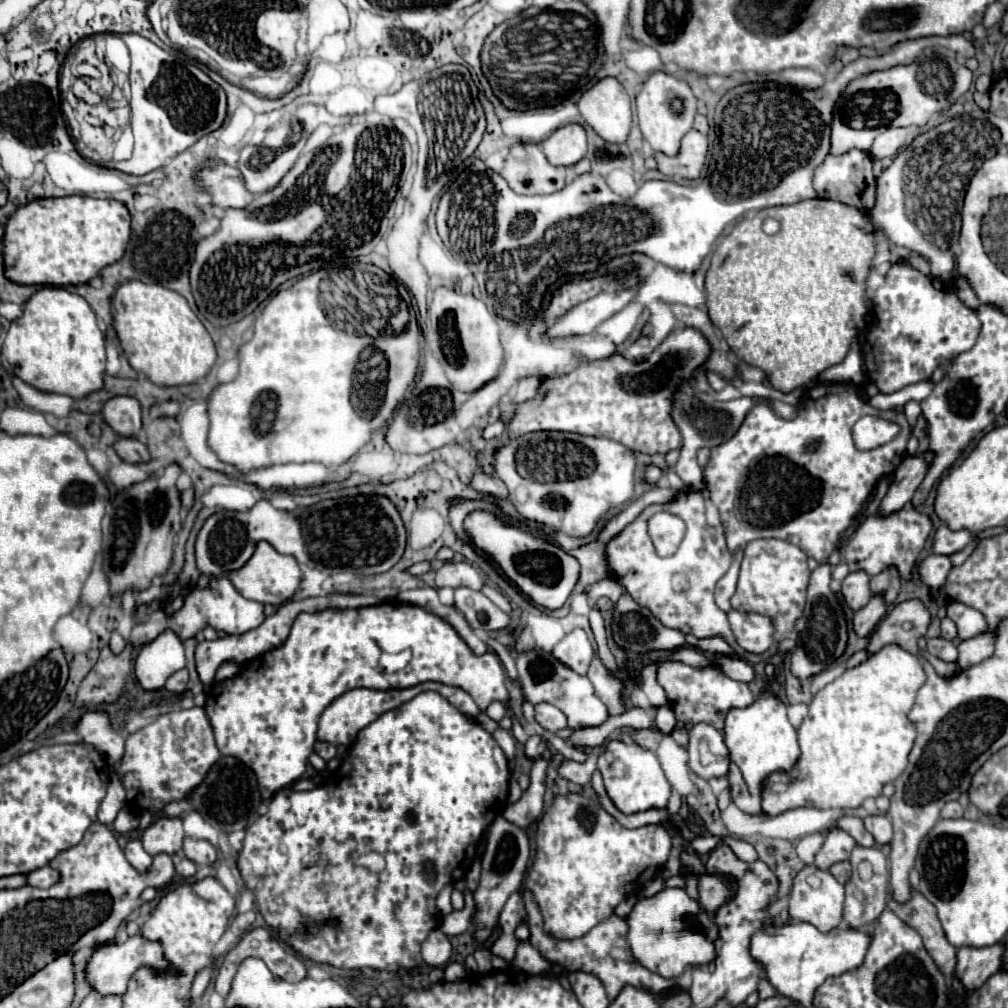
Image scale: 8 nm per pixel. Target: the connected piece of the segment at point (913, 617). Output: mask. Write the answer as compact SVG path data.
M912 599L896 605L888 617L878 625L878 629L870 635L870 643L866 647L868 655L878 653L884 645L898 645L906 649L912 655L918 655L918 637L926 635L926 629L930 625L930 613L928 609Z

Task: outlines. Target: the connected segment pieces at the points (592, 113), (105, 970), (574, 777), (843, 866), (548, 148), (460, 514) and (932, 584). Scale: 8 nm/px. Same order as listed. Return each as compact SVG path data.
M604 77L594 87L582 93L576 103L584 121L610 143L624 143L632 123L630 97L614 79Z
M134 935L126 943L106 943L106 945L98 947L92 953L90 961L86 963L84 975L86 975L88 985L94 991L98 991L100 995L122 995L126 991L130 975L142 965L150 965L154 969L162 969L162 967L166 967L166 959L162 955L160 943L152 943L148 939L142 939L140 935Z
M588 755L588 763L586 765L580 765L576 761L562 761L560 767L558 767L558 775L562 779L568 779L572 783L580 783L580 785L586 785L590 783L590 777L596 769L596 755Z
M840 861L840 863L834 863L830 867L830 873L838 879L838 883L846 883L850 879L850 863L848 861Z
M570 123L556 129L542 141L542 151L552 165L570 167L586 155L586 131L582 125Z
M458 497L458 499L450 501L448 517L450 517L450 525L452 525L452 531L456 533L456 537L466 539L466 535L462 531L462 519L474 509L494 509L494 507L492 507L492 501L488 501L488 499L462 499L462 497Z
M928 555L918 567L920 581L924 585L928 585L930 589L938 589L944 585L950 567L952 567L952 563L946 555Z

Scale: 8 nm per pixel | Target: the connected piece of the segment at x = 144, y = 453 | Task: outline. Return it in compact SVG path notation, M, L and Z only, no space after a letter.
M118 437L118 441L112 445L114 451L128 463L142 463L150 459L150 453L142 441L136 437Z

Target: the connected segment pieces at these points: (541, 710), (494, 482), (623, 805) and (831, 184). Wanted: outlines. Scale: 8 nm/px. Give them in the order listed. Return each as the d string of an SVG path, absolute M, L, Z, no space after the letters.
M538 703L534 711L536 711L536 723L546 731L558 731L566 727L566 715L558 707L550 703Z
M476 471L476 473L472 475L470 485L472 485L476 491L486 493L486 495L492 495L492 497L502 497L502 499L508 497L506 485L504 485L496 475L488 475L488 473Z
M610 741L604 749L604 753L598 757L598 771L602 773L604 787L612 803L618 811L630 815L646 809L660 809L666 807L670 799L670 783L664 777L664 771L658 763L658 757L636 743L622 743L622 741Z
M850 149L844 155L828 155L820 167L816 167L812 177L812 187L820 199L832 199L850 207L856 207L862 213L872 211L876 199L876 179L872 173L872 155L866 151Z

